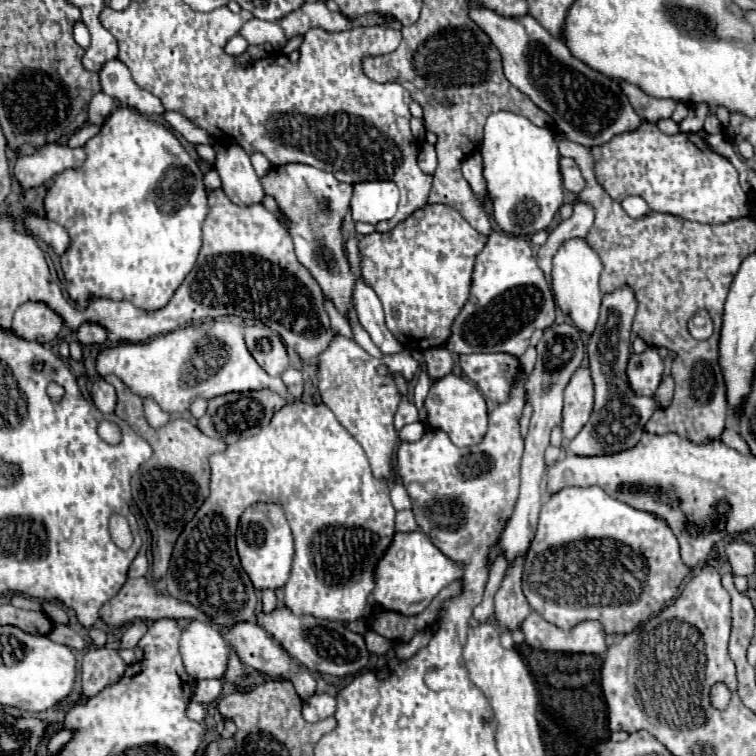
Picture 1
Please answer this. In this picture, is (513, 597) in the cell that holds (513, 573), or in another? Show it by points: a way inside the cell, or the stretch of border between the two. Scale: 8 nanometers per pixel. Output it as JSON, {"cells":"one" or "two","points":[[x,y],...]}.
{"cells":"one","points":[[508,585]]}

